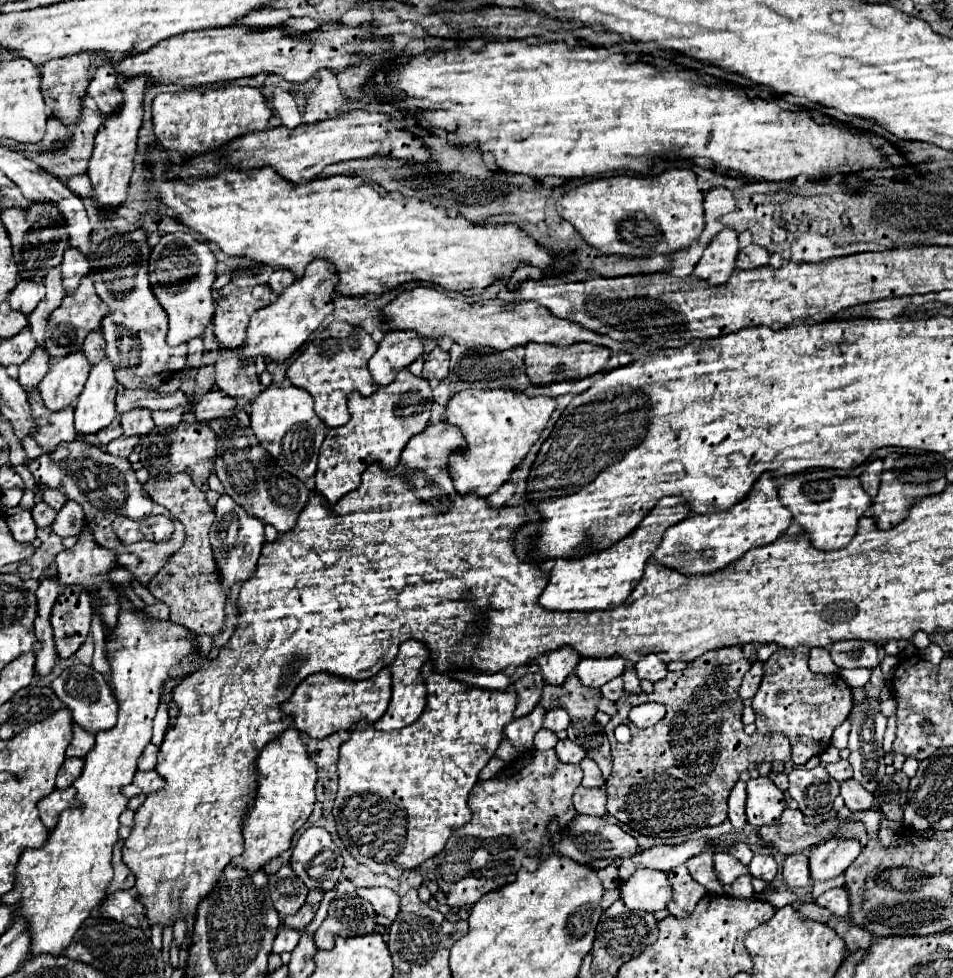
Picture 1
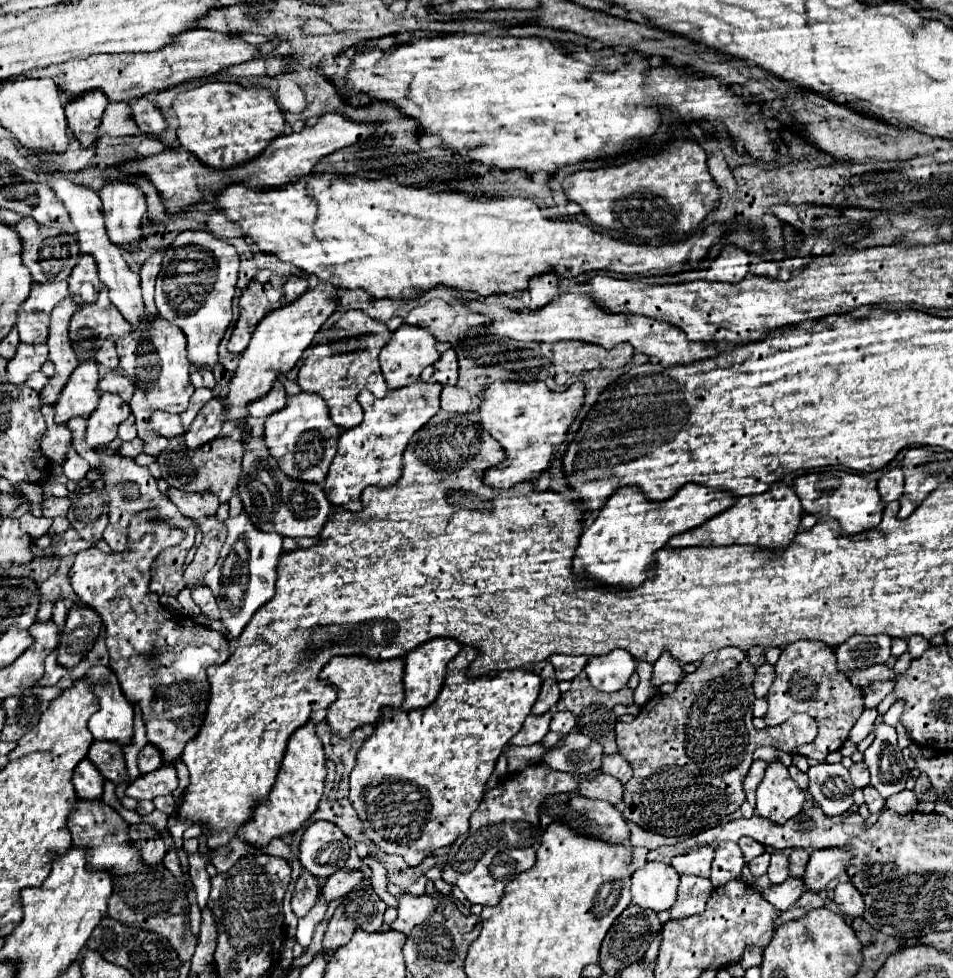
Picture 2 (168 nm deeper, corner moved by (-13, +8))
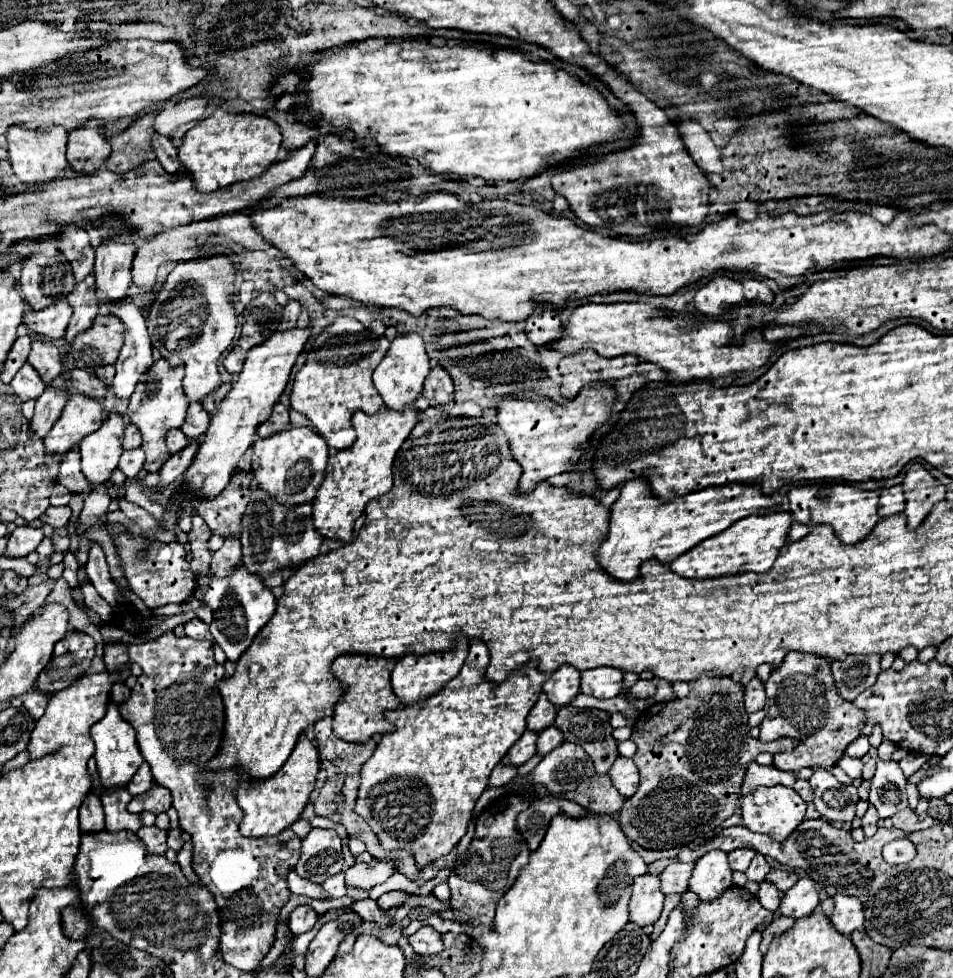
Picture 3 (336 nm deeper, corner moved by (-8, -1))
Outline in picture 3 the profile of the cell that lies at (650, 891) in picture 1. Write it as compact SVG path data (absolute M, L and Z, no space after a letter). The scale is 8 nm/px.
M652 874L638 876L632 884L630 896L630 922L638 926L654 924L662 912L664 894L660 892L660 878Z

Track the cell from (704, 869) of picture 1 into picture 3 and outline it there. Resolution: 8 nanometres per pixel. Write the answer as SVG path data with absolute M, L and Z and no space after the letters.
M682 862L668 864L660 874L660 890L664 894L686 892L688 880L692 876L692 868L694 868L694 864L682 864Z

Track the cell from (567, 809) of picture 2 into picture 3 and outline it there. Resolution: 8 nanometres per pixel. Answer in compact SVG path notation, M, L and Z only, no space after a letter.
M542 796L542 798L536 798L532 800L532 804L522 810L516 818L516 828L518 832L522 834L522 838L526 840L528 844L528 850L536 850L546 834L546 828L552 820L552 816L556 814L568 814L568 816L584 816L586 810L576 804L576 802L570 802L562 796Z

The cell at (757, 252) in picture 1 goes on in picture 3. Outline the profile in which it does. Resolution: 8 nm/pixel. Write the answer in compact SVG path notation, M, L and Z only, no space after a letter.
M746 280L744 284L744 302L762 302L762 304L772 304L774 302L774 294L770 292L770 288L760 282L760 280Z

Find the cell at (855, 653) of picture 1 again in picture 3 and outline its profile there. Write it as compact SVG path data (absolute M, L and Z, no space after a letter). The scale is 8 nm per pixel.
M848 656L846 660L832 662L830 666L840 698L854 702L858 694L876 682L880 674L880 656Z

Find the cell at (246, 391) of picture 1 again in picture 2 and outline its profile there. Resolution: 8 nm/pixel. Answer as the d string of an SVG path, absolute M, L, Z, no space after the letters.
M275 381L267 395L263 395L263 397L259 397L247 405L249 415L251 417L267 417L273 411L279 411L281 407L285 407L285 399L287 399L287 395L285 395L281 381Z

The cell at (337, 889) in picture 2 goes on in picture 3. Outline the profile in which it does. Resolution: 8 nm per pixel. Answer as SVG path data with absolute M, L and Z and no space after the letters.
M372 860L368 864L354 864L346 870L346 884L370 890L376 884L386 882L394 872L398 872L396 860Z

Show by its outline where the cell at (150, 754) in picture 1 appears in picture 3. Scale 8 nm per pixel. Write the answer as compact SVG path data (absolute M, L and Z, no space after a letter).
M144 762L144 764L140 766L140 770L136 772L136 776L132 778L132 784L128 784L128 792L130 792L132 796L140 796L142 792L148 792L148 790L152 788L152 784L154 784L152 772L150 772L148 764Z

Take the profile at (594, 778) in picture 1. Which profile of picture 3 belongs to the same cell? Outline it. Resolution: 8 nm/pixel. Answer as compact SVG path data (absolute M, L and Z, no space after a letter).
M620 756L620 758L614 762L614 766L610 768L608 774L612 776L614 786L616 786L616 790L618 790L622 796L630 798L630 796L636 794L638 784L640 784L640 772L638 772L636 764L634 764L630 758L622 758L622 756Z

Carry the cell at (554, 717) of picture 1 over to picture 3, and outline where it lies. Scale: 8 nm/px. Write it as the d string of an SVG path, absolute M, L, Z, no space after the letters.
M556 726L546 728L544 732L538 734L538 756L546 756L546 754L552 752L560 742L564 742L562 732L556 730Z

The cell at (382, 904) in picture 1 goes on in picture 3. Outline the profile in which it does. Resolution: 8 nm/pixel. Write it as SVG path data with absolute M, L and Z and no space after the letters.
M430 926L420 928L414 936L408 938L408 942L412 944L416 954L424 954L424 956L434 956L434 954L440 954L444 950L442 936Z

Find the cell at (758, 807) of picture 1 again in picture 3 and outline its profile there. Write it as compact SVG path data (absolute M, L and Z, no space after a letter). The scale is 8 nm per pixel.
M760 786L754 792L740 796L740 816L744 820L744 826L752 832L760 832L770 836L772 840L786 840L796 826L806 818L806 802L796 794L794 788L788 786Z

